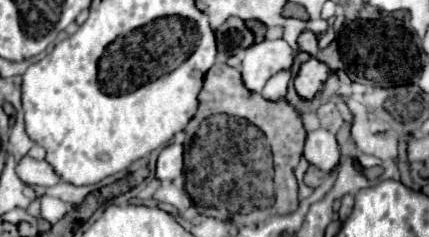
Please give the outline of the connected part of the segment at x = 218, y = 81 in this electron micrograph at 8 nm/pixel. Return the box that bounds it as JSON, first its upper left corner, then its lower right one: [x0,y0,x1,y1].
[186,63,306,215]

